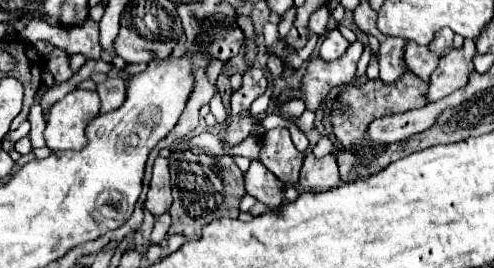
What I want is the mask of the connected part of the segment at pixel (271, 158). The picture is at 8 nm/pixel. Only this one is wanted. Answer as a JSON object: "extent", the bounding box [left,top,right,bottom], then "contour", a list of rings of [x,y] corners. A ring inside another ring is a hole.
{"extent":[259,133,303,185],"contour":[[[265,133],[259,161],[279,181],[295,185],[299,179],[301,163],[303,163],[303,153],[295,149],[289,133]]]}

